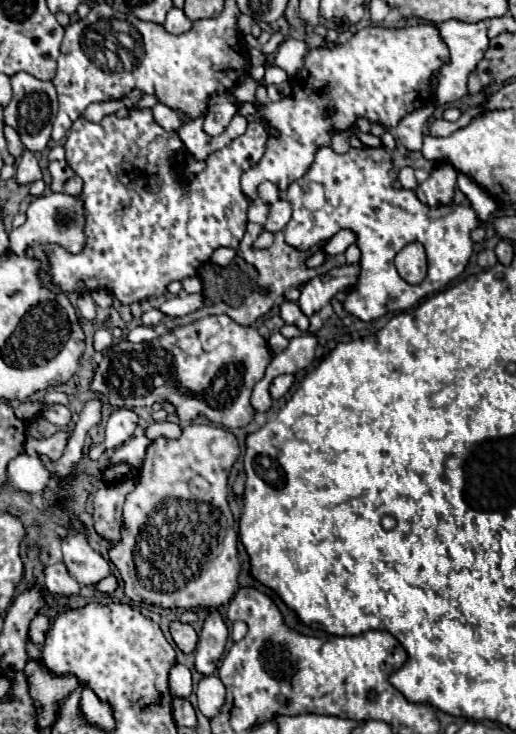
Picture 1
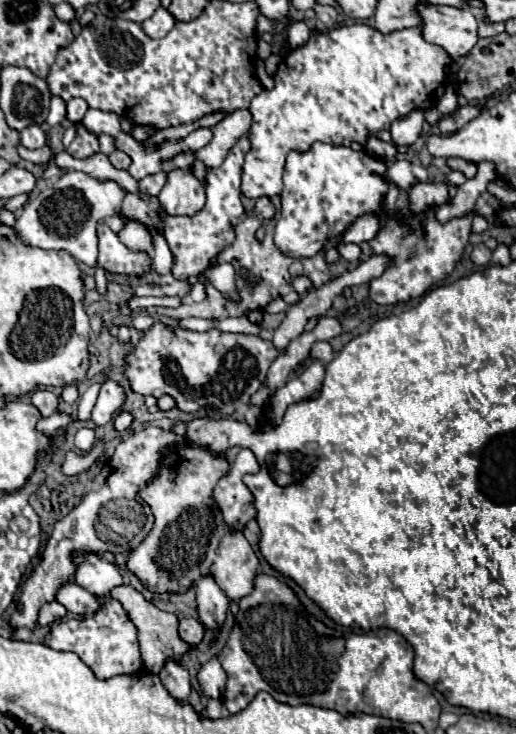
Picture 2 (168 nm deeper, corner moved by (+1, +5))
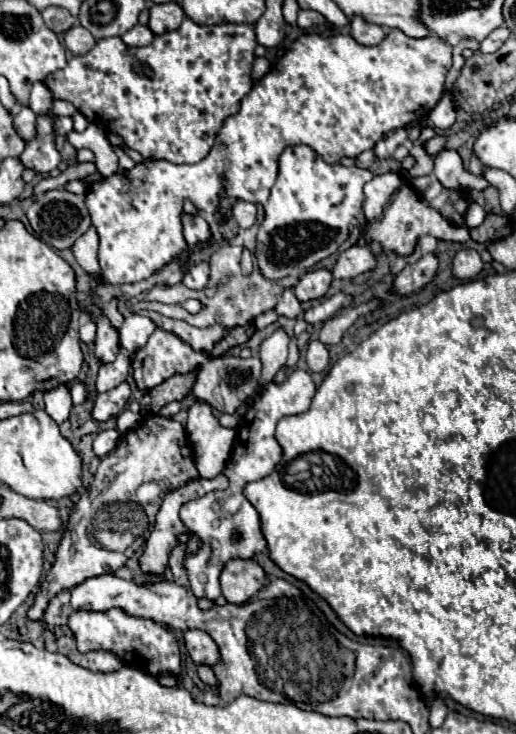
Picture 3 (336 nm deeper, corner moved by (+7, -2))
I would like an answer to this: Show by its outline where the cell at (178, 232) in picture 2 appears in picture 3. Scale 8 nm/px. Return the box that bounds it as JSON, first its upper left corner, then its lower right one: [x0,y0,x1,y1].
[183,261,209,289]

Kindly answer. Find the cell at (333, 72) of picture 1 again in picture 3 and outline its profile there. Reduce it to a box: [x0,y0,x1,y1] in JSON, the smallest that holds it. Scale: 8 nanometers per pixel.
[85,29,451,285]

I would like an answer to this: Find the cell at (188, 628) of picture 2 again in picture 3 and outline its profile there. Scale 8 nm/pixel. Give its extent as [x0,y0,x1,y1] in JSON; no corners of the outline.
[185,631,221,667]

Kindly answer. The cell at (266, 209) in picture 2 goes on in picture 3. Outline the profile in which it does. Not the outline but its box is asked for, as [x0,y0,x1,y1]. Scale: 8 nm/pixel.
[231,201,255,229]

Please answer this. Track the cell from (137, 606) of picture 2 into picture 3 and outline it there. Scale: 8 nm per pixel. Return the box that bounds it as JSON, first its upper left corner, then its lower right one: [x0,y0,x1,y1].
[199,665,217,691]

